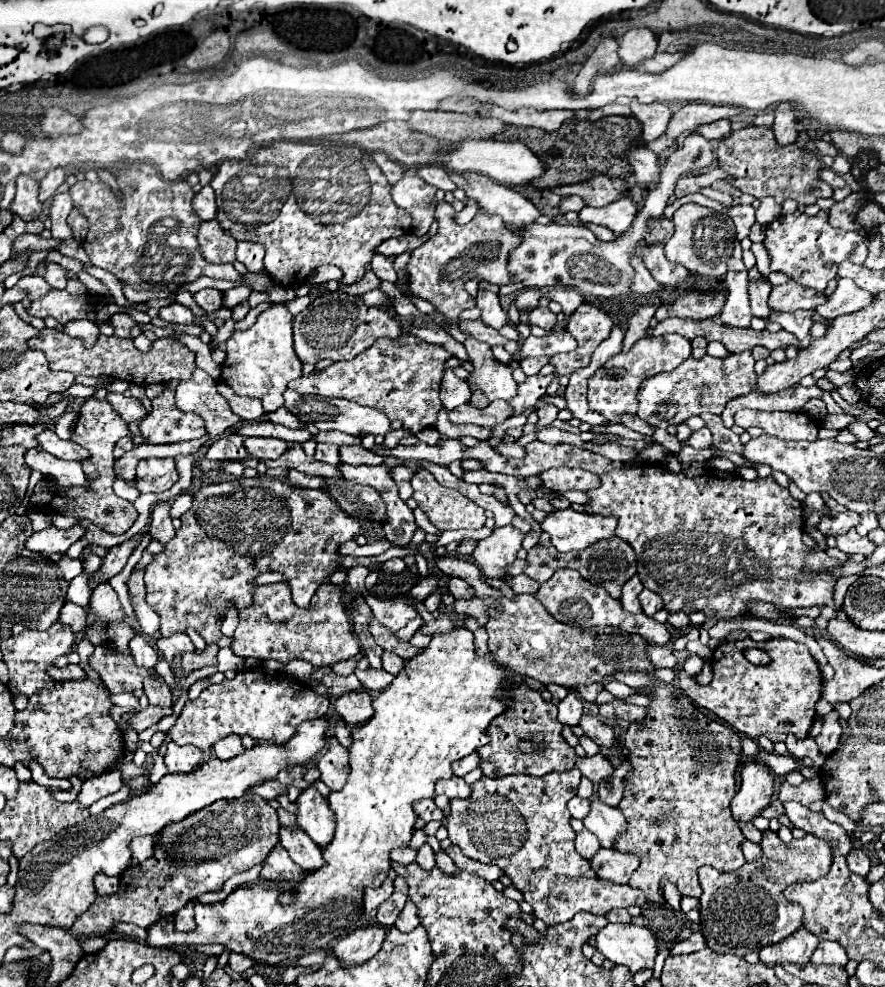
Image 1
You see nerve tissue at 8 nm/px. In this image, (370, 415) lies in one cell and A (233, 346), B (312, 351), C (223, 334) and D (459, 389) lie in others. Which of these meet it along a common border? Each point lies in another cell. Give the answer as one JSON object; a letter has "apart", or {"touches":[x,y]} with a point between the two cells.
{"A":{"touches":[283,397]},"B":"apart","C":"apart","D":"apart"}

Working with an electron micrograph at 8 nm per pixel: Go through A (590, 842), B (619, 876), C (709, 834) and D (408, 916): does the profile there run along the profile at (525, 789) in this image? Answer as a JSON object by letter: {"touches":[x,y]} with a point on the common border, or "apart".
{"A":{"touches":[577,851]},"B":{"touches":[602,878]},"C":{"touches":[638,889]},"D":"apart"}

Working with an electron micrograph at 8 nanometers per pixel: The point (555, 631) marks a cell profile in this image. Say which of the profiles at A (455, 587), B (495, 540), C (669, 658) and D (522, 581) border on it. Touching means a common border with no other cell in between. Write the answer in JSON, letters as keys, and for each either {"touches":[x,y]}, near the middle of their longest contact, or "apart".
{"A":{"touches":[465,581]},"B":{"touches":[476,565]},"C":{"touches":[648,658]},"D":{"touches":[525,593]}}

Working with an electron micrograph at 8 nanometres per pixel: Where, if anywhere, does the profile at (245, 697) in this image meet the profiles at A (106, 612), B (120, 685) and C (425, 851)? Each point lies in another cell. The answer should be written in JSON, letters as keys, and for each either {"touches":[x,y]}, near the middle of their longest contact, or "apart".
{"A":"apart","B":"apart","C":"apart"}

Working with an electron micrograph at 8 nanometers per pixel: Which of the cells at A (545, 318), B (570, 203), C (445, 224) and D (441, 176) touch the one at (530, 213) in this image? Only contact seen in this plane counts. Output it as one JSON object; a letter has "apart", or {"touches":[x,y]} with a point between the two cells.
{"A":"apart","B":"apart","C":{"touches":[493,213]},"D":{"touches":[451,179]}}

